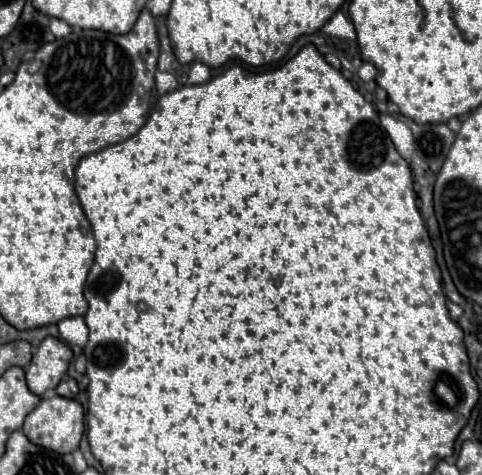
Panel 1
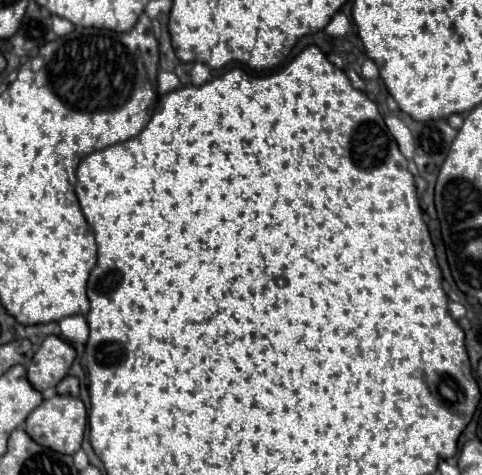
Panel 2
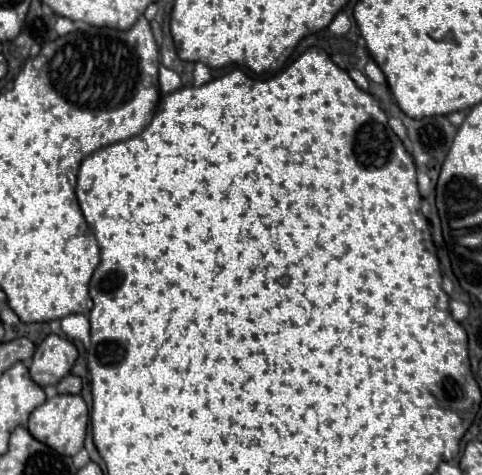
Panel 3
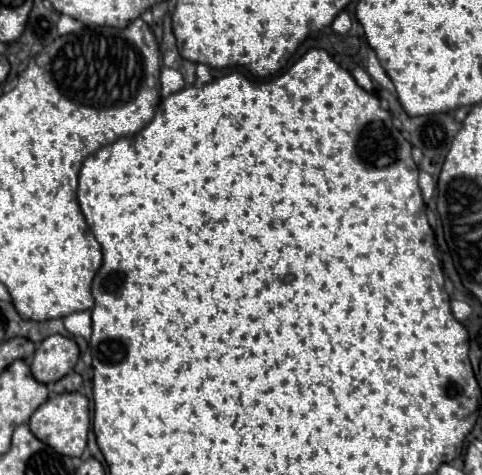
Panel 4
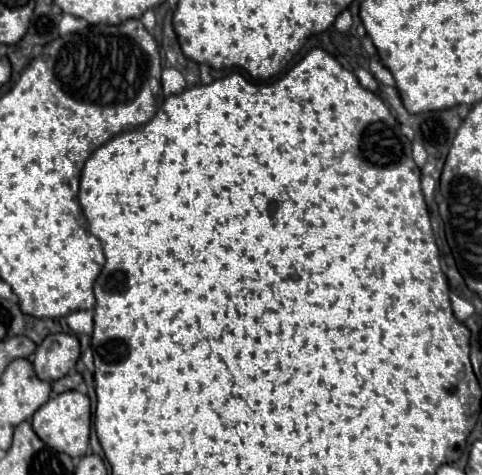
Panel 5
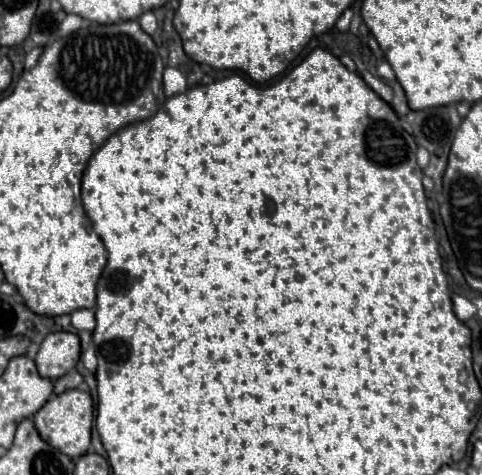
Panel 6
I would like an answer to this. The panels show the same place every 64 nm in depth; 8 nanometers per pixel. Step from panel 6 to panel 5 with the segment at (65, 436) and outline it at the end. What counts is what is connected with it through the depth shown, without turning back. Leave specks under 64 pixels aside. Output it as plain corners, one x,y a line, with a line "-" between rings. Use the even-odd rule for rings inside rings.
68,390
58,396
52,396
44,406
40,406
32,418
34,432
58,452
64,452
72,458
84,456
88,450
88,436
90,436
90,398
78,390

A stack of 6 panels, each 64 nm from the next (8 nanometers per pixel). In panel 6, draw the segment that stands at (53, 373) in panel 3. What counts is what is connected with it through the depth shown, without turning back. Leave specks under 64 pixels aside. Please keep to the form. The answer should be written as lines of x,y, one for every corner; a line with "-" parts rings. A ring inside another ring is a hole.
52,332
40,344
36,366
40,376
56,380
76,366
80,358
80,338
74,332

